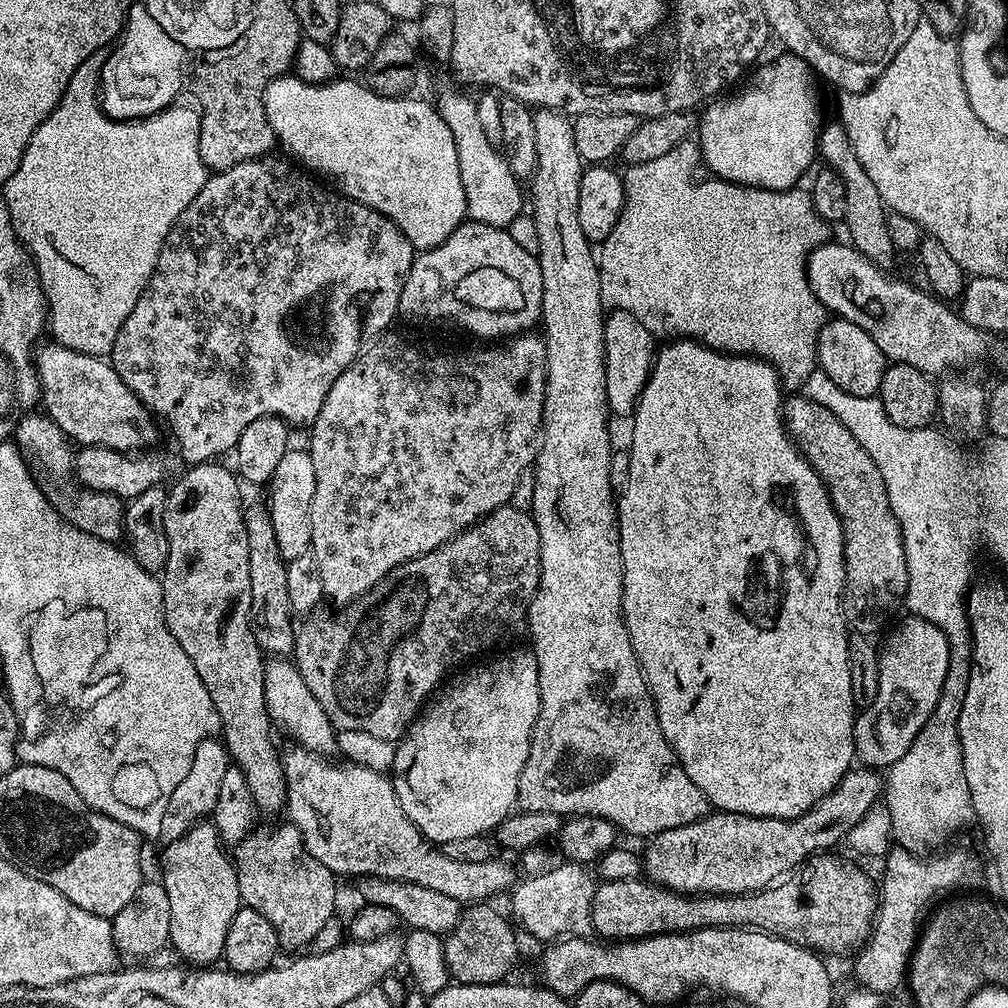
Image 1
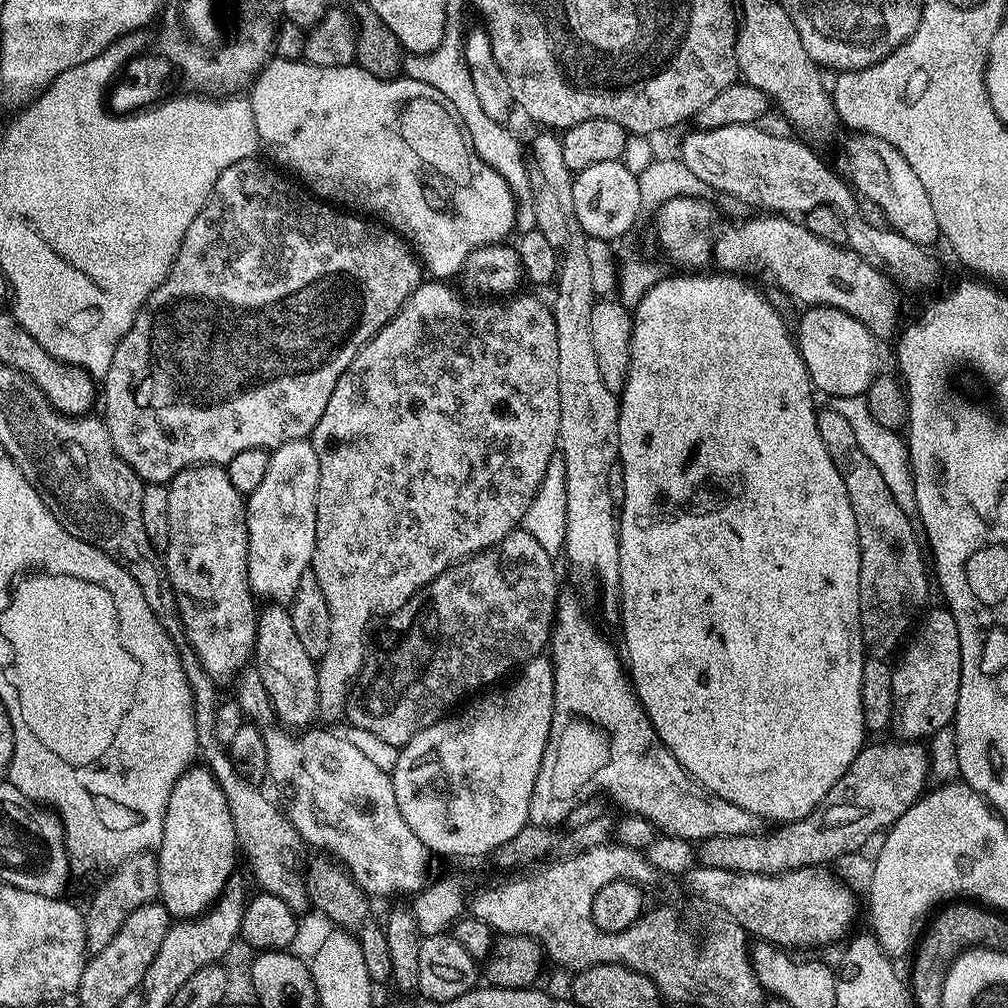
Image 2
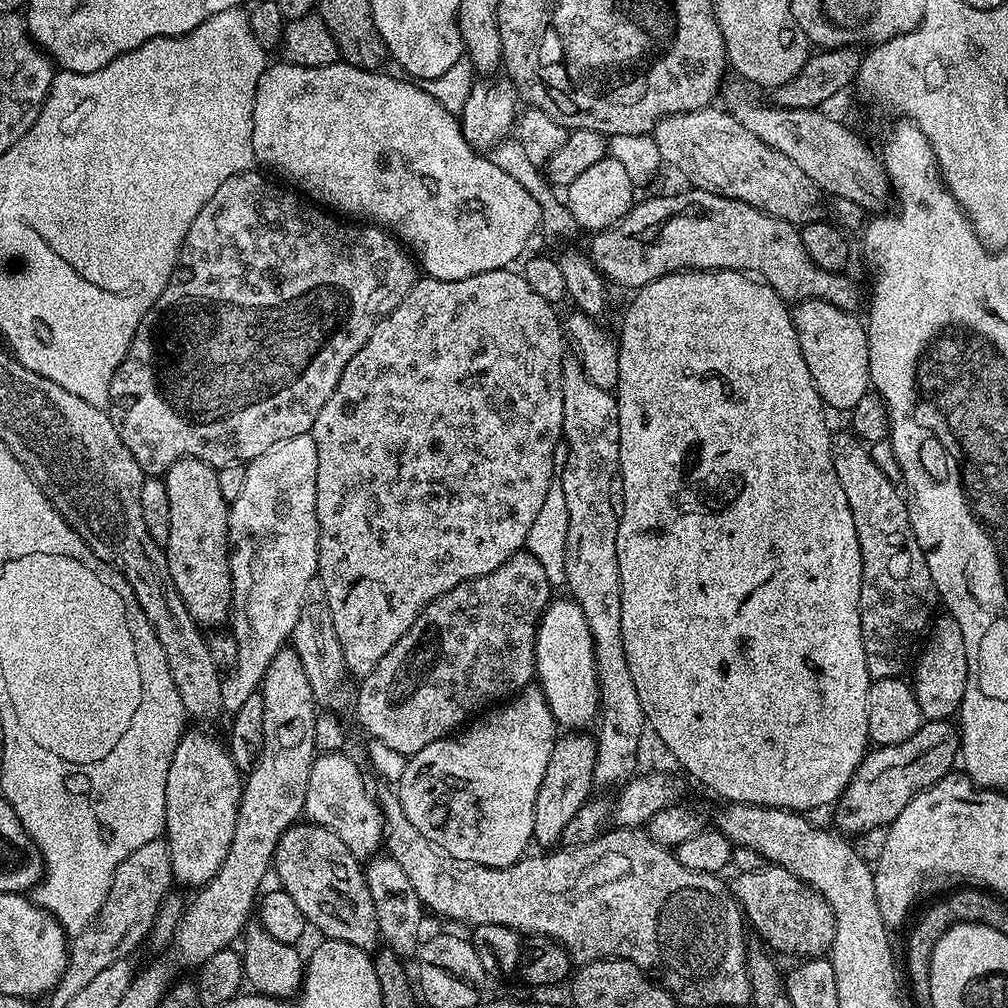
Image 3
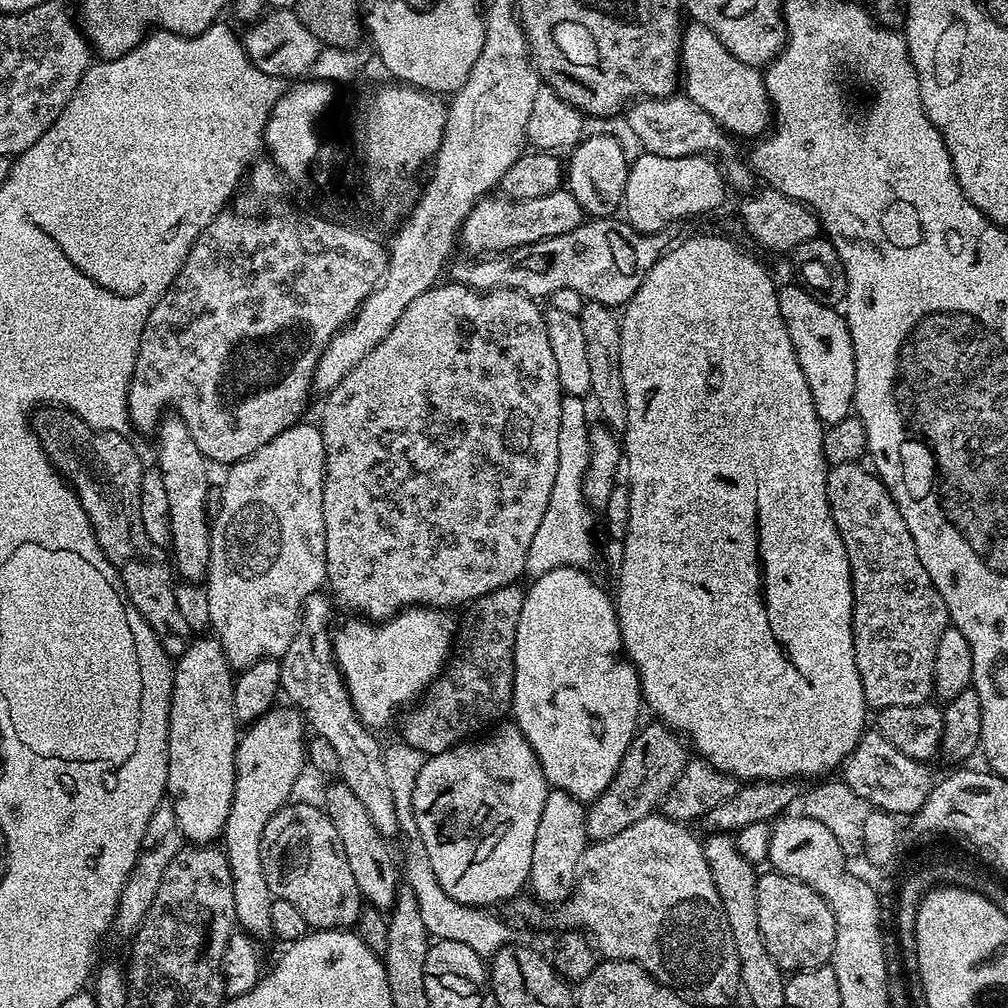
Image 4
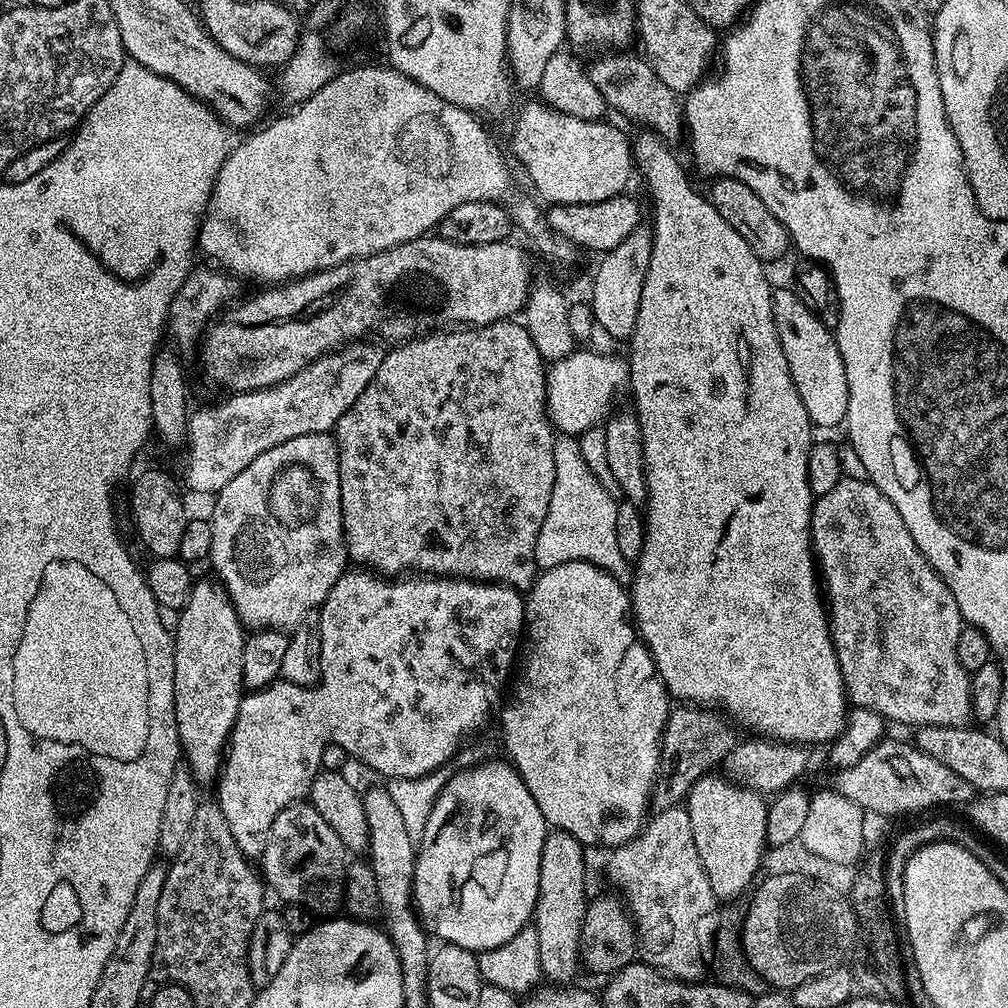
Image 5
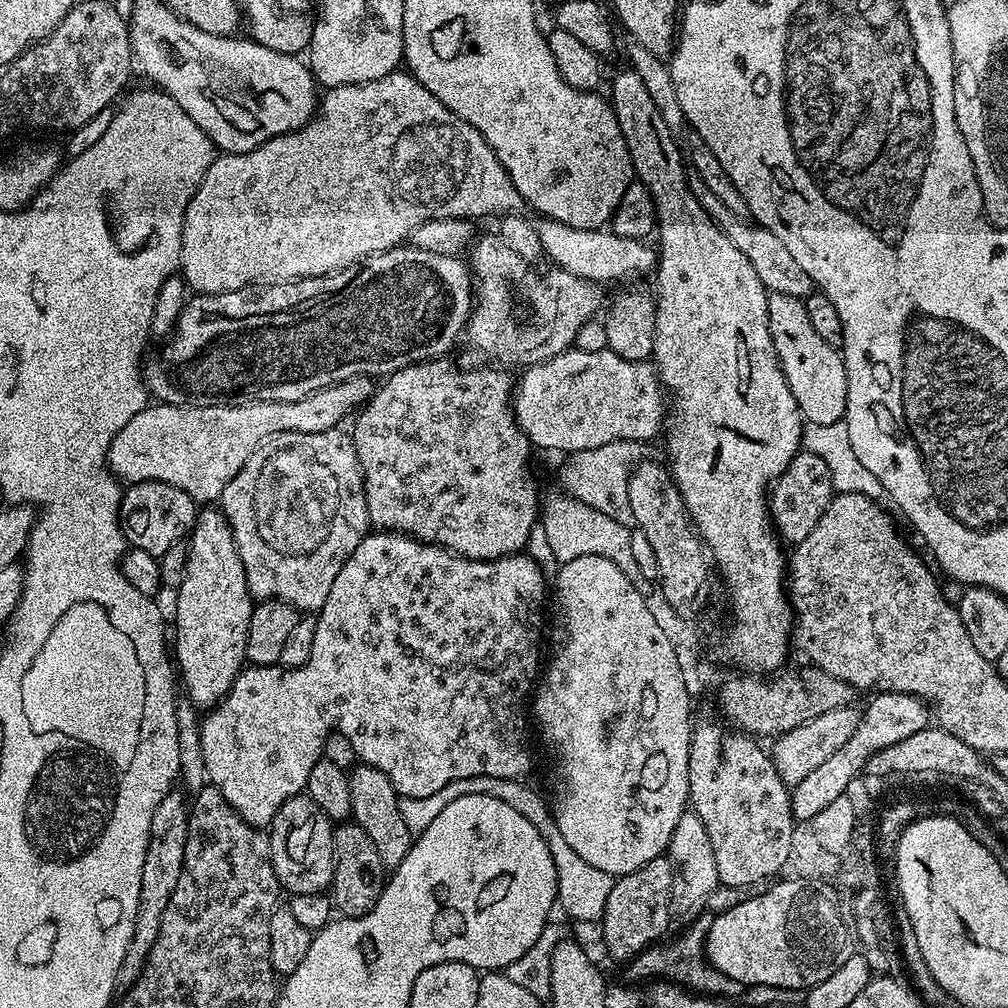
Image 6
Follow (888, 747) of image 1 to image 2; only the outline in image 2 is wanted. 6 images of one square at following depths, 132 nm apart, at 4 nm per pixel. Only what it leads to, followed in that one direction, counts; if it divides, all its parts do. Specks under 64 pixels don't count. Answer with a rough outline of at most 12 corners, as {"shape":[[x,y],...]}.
{"shape":[[929,607],[892,670],[904,742],[956,719],[958,622]]}

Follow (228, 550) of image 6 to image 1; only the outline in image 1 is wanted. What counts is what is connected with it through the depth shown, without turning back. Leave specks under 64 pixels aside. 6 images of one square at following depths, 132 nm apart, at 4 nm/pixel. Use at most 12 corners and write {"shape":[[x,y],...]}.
{"shape":[[218,830],[163,845],[171,947],[212,966],[242,907]]}

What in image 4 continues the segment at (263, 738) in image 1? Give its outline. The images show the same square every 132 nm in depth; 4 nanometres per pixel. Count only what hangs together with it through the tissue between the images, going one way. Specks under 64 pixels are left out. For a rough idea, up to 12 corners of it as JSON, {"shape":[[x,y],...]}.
{"shape":[[181,416],[154,433],[181,581],[210,566],[210,462]]}

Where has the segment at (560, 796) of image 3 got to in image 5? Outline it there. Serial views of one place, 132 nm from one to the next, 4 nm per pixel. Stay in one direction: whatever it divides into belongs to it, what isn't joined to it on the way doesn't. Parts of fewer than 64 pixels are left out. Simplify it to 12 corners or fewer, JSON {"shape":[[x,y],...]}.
{"shape":[[549,831],[534,927],[540,971],[579,972],[585,845]]}

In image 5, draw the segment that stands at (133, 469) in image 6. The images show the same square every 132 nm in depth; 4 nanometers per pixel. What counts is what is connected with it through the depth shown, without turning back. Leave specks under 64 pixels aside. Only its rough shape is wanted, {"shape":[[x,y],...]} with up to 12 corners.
{"shape":[[353,342],[188,417],[185,485],[215,494],[331,433],[385,349]]}

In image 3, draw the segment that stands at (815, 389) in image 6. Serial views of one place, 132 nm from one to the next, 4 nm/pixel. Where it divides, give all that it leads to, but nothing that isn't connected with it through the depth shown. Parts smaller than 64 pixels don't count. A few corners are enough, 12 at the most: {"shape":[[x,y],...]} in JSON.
{"shape":[[825,300],[791,309],[829,409],[870,390],[868,329]]}

